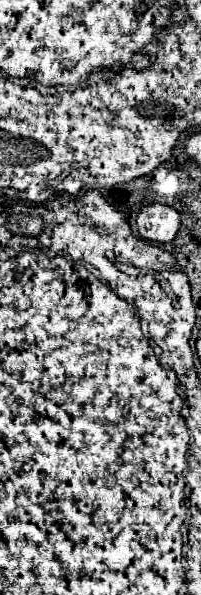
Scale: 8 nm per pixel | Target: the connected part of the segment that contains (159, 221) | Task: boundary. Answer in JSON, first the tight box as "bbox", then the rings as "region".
{"bbox":[137,204,181,244],"region":[[[149,204],[137,216],[139,236],[155,244],[171,242],[177,236],[179,226],[181,226],[179,212],[167,204]]]}

